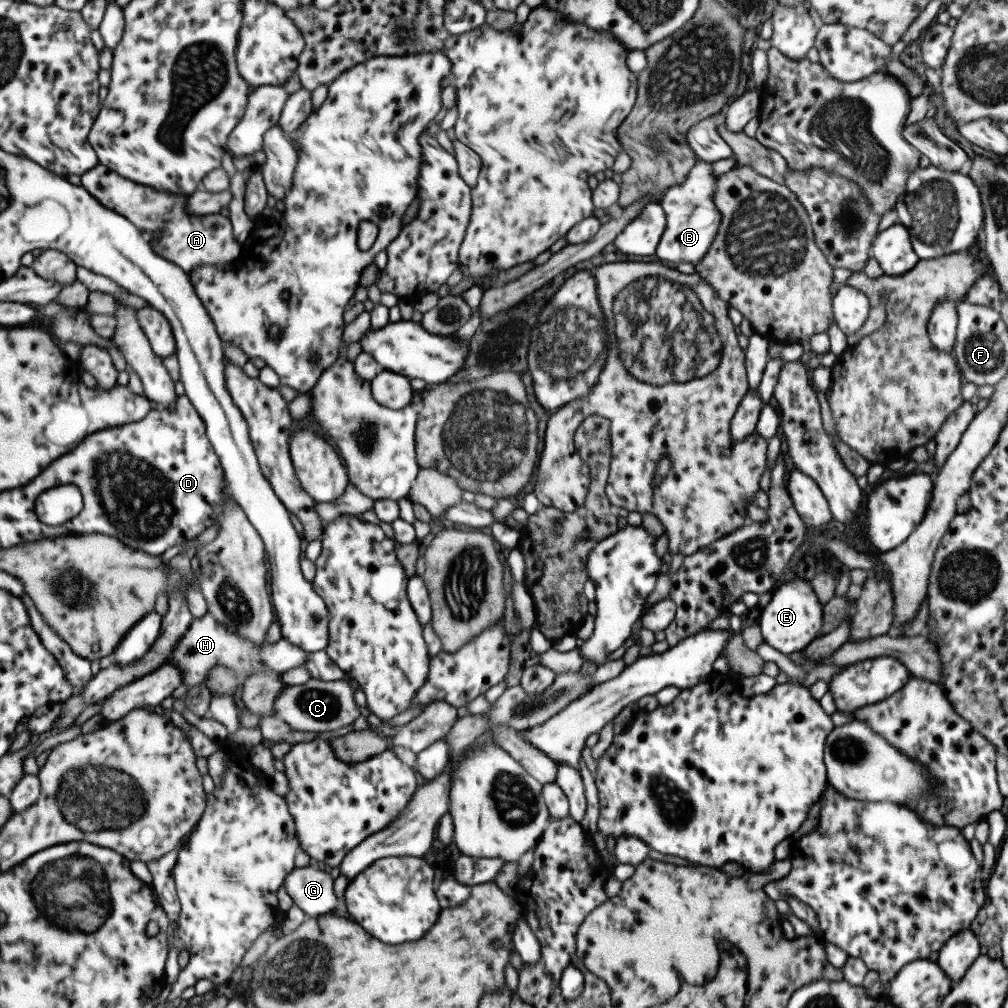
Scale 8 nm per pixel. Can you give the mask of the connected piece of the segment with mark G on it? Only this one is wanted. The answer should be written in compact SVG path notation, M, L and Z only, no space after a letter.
M295 867L285 878L283 892L287 892L308 917L332 914L338 908L338 897L334 894L334 879L329 869Z

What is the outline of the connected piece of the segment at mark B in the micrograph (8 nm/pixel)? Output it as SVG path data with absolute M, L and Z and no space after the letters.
M698 161L683 184L665 190L659 204L666 216L666 230L658 244L656 260L675 267L681 262L694 265L705 257L722 222L722 214L714 204L716 180L717 177L712 175L712 163Z

